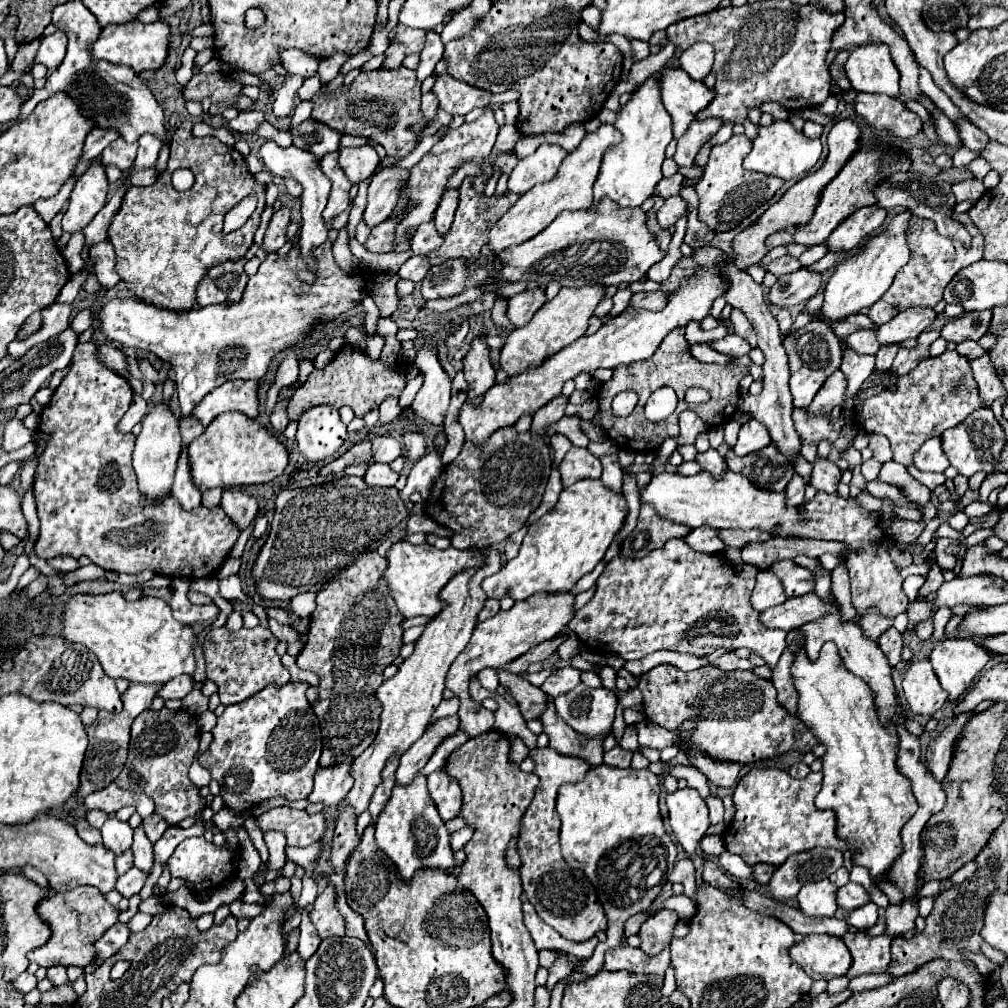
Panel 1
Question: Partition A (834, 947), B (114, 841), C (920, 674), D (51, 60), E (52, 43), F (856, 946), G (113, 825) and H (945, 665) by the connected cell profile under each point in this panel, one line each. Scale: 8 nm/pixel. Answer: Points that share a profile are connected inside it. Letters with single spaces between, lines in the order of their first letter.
A
B G
C
D E
F
H

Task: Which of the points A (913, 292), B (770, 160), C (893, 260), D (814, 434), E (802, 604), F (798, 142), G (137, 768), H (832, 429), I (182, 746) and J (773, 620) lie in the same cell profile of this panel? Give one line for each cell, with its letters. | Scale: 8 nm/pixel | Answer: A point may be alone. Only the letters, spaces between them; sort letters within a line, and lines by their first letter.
A
B F
C
D H
E J
G I

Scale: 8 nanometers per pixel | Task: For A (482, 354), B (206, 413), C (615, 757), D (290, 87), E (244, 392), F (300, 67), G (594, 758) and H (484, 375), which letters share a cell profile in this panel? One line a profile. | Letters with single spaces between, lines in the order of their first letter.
A H
B E
C
D
F
G

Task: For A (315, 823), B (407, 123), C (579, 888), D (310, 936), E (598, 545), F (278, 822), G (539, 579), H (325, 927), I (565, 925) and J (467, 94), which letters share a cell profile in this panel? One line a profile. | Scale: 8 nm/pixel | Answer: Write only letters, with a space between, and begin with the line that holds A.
A F
B
C I
D
E G
H
J

